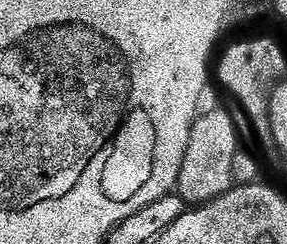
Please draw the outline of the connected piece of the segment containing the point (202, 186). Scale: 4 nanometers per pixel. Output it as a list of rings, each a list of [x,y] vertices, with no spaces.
[[[203,110],[192,125],[192,133],[188,137],[188,149],[184,153],[184,165],[180,165],[180,177],[178,178],[177,194],[188,205],[205,205],[213,199],[219,199],[224,193],[228,193],[235,186],[232,177],[232,161],[240,150],[238,143],[238,127],[234,119],[226,111]]]

